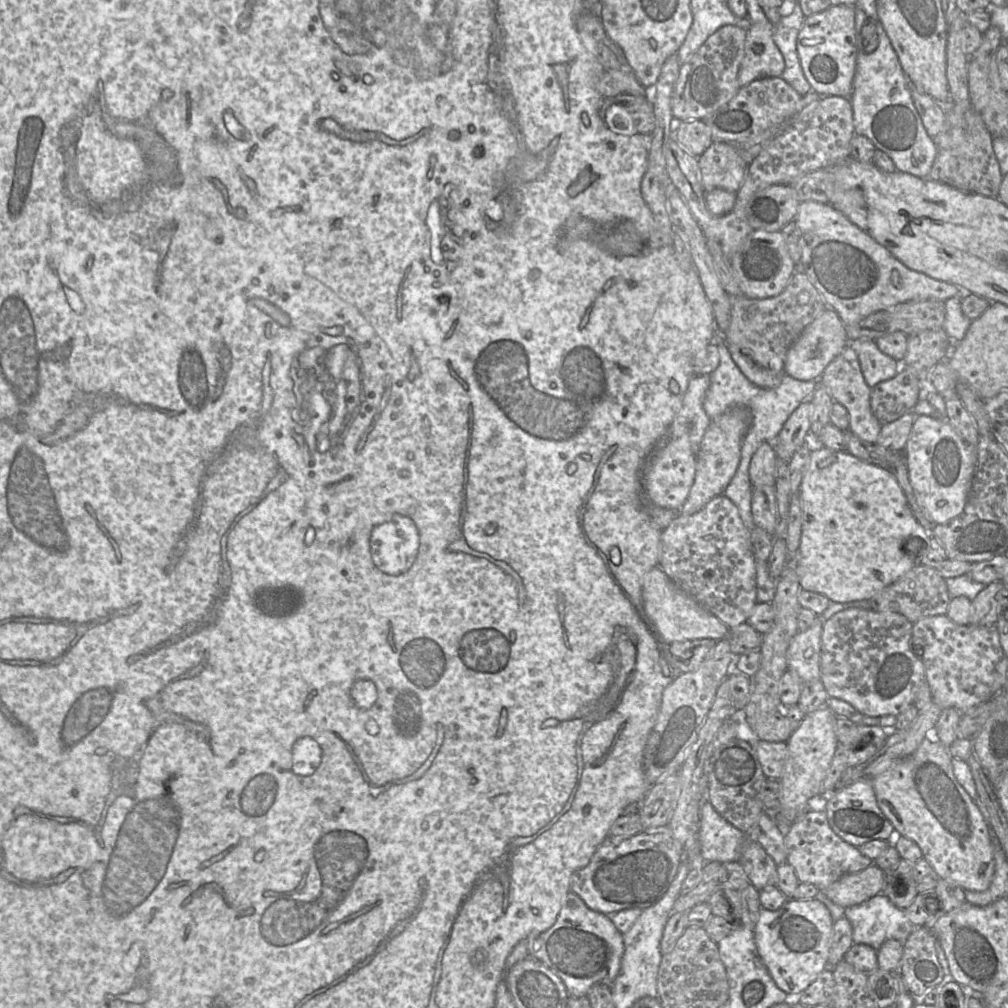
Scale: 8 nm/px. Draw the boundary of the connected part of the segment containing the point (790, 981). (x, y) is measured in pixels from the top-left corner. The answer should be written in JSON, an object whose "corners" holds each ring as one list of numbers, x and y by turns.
{"corners":[[815,898,788,899,776,911,761,908,753,929,754,940,762,961,779,989,789,996,799,996,827,969,833,924,829,910]]}

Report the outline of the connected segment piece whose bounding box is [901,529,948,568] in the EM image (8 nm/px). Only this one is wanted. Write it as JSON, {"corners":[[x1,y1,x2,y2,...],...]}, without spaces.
{"corners":[[932,529,926,530,926,539,910,537,909,541,903,542,901,549,906,555,914,559,916,564,938,568,948,557]]}

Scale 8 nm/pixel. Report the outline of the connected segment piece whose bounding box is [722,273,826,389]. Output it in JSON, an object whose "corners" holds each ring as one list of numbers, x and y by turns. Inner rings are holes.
{"corners":[[794,273,785,289,774,297,751,299,743,294,730,295,730,306,730,324,722,335,732,359,750,382,768,389,780,385,787,351,826,307,805,273]]}

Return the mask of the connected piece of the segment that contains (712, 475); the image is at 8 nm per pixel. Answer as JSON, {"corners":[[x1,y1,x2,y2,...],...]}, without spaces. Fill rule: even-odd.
{"corners":[[736,406,711,419,700,443,696,458,696,472,689,495,678,514,692,515,713,498,724,493,738,468,742,441,752,423,752,414,745,406]]}

